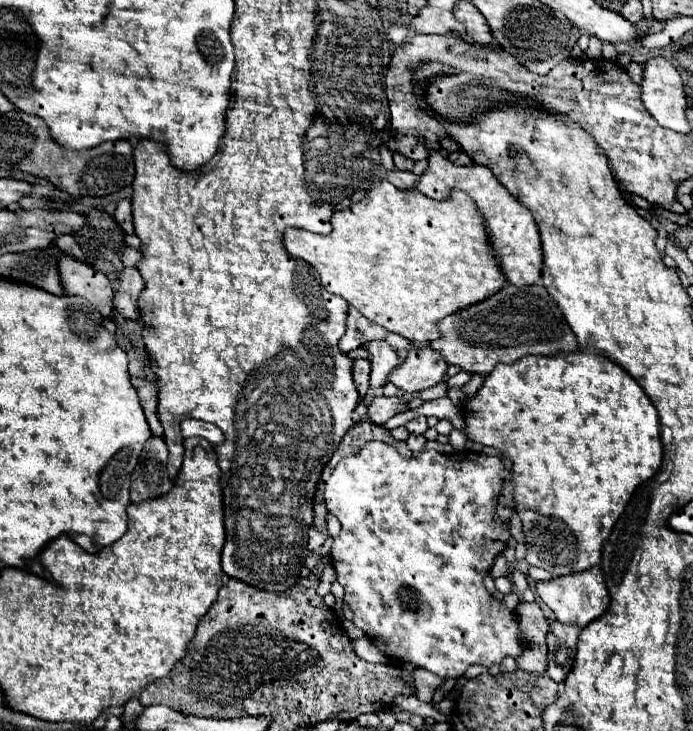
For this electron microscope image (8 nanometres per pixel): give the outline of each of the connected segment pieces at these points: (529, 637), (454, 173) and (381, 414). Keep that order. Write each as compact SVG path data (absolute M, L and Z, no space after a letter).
M519 602L517 624L521 628L521 646L523 654L517 656L517 666L529 672L545 672L547 670L547 646L545 636L549 632L549 622L539 608L537 602Z
M433 152L429 156L429 168L423 176L419 176L417 190L433 200L447 200L451 190L463 190L469 194L475 204L479 206L483 218L487 220L487 228L491 232L491 244L497 254L497 260L501 264L503 274L507 274L507 280L513 286L531 286L541 282L541 268L543 268L543 250L541 250L541 236L539 228L531 216L531 212L509 194L505 186L497 178L493 178L493 172L489 172L485 166L455 166L439 152Z
M377 396L373 400L373 404L369 406L367 414L375 424L385 424L389 418L393 418L395 414L401 414L405 410L409 410L409 408L407 408L407 402L403 398L399 398L399 396L391 396L391 398Z

